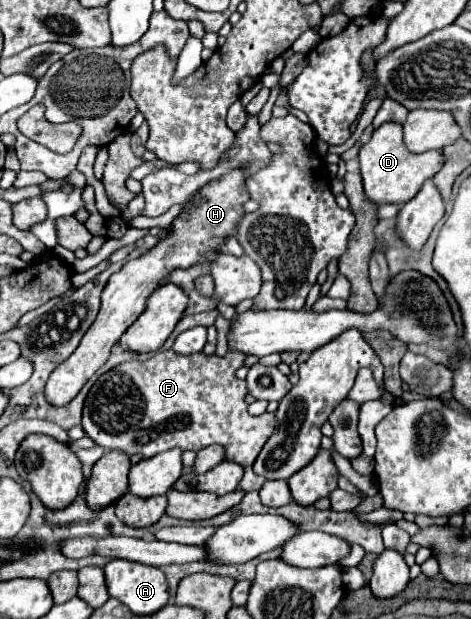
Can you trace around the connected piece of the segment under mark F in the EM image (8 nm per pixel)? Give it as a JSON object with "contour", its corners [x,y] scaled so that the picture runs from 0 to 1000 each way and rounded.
{"contour":[[[361,564],[361,567],[335,567],[310,583],[255,586],[238,599],[221,603],[191,628],[178,651],[174,690],[183,703],[204,712],[204,719],[238,729],[259,729],[268,735],[327,738],[335,732],[374,722],[382,722],[386,729],[425,729],[442,719],[471,719],[480,729],[476,735],[480,745],[531,754],[544,745],[569,706],[577,703],[586,677],[582,667],[561,667],[552,674],[535,674],[527,667],[527,654],[518,648],[527,635],[522,616],[510,616],[501,609],[501,599],[518,590],[518,580],[522,570],[497,564],[484,564],[476,577],[459,570],[437,574],[429,567],[408,574],[382,574]]]}

